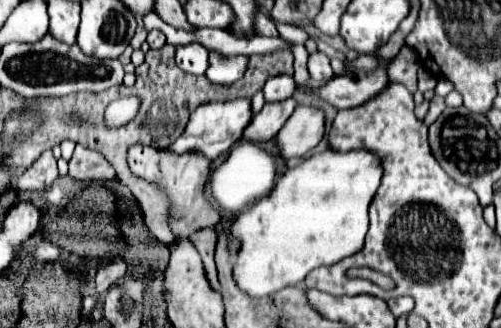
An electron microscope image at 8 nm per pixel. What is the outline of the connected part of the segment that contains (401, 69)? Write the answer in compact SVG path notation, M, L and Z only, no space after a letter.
M402 48L398 52L398 56L392 60L392 64L388 66L388 74L392 80L406 84L406 88L414 94L416 92L416 72L420 68L420 60L414 54L414 50L410 48Z

